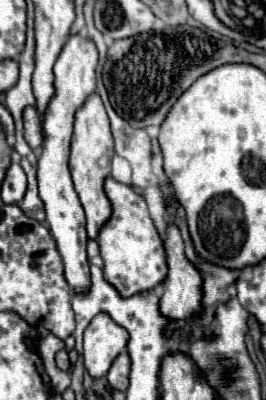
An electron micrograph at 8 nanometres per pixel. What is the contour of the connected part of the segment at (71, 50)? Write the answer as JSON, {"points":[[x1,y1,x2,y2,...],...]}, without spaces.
{"points":[[73,35,67,39,59,59,55,61,55,95,47,103,47,109,41,113,43,125,43,151,37,161,37,183,39,197,45,205,47,227,57,243,57,251,63,259,65,279,75,295,87,295,91,287,89,279,89,259,87,259,87,233,85,233,85,211,81,209,79,197,73,189,73,181,69,175,69,141,73,133,73,117,77,109,87,101,87,97,95,91,95,67,97,67,97,49,95,45,81,37]]}

